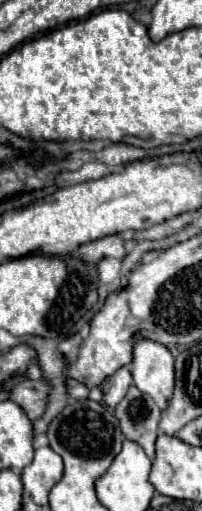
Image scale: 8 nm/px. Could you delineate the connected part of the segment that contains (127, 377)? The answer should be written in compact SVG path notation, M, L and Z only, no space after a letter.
M121 367L115 375L107 377L103 383L101 383L101 391L103 391L103 401L109 405L109 407L115 407L127 393L129 385L131 385L131 373L127 367Z

